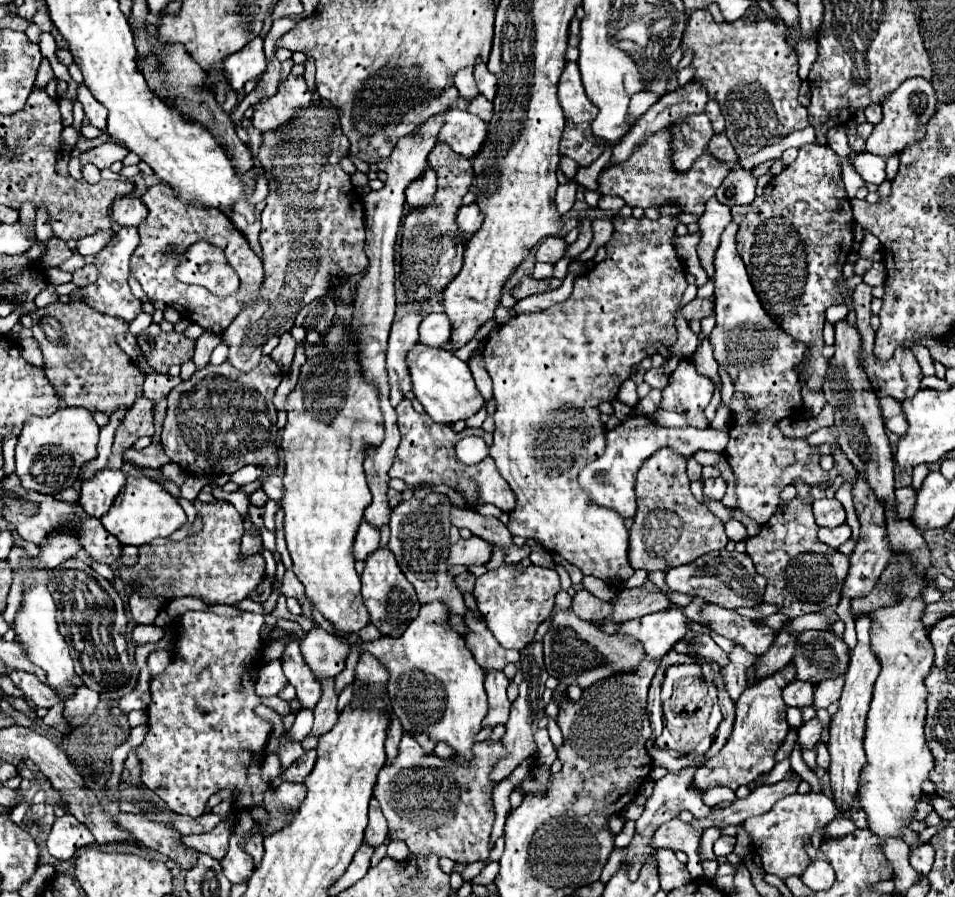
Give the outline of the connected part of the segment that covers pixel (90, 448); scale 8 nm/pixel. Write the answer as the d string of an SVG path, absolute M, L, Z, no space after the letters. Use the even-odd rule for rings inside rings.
M61 408L53 416L35 416L17 442L17 476L27 490L55 496L73 486L85 462L97 458L97 442L99 426L85 408Z

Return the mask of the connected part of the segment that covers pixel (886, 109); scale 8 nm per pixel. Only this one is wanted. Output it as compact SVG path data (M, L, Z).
M909 78L905 80L883 104L883 120L873 128L873 134L867 138L867 152L877 154L881 158L889 158L901 154L905 148L921 142L925 136L925 126L929 118L933 118L935 110L935 92L929 80L925 78Z

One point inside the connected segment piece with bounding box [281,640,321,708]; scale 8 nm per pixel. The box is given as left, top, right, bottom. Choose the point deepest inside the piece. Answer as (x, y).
(298, 673)

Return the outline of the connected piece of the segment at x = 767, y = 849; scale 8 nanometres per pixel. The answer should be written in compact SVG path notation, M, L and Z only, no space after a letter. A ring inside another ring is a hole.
M809 792L809 794L791 794L781 798L769 812L749 818L743 826L747 834L751 836L757 854L761 856L763 870L767 874L775 874L779 878L787 876L801 876L803 870L809 866L809 856L805 854L805 840L811 838L811 834L817 828L827 826L835 816L837 808L831 798L827 798L821 792Z

